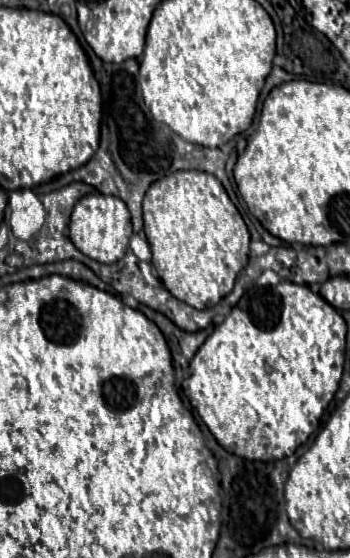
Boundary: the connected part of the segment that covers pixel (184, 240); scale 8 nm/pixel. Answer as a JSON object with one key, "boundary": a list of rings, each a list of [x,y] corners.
{"boundary":[[[177,171],[171,177],[155,181],[145,193],[142,216],[144,228],[133,235],[143,235],[145,241],[149,241],[153,267],[173,297],[195,309],[207,309],[231,293],[239,271],[247,265],[251,235],[243,217],[215,175],[203,171]]]}

